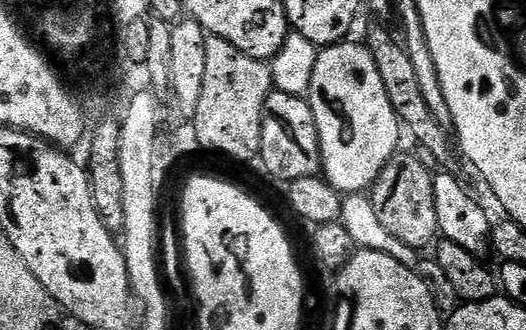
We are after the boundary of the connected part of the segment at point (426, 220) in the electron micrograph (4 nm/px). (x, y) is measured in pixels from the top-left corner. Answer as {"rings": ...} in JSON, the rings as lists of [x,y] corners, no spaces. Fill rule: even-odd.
{"rings":[[[399,152],[390,158],[372,187],[372,201],[376,216],[380,216],[380,224],[388,228],[391,236],[408,244],[408,248],[425,251],[425,246],[439,237],[434,174],[420,159],[405,152]]]}

